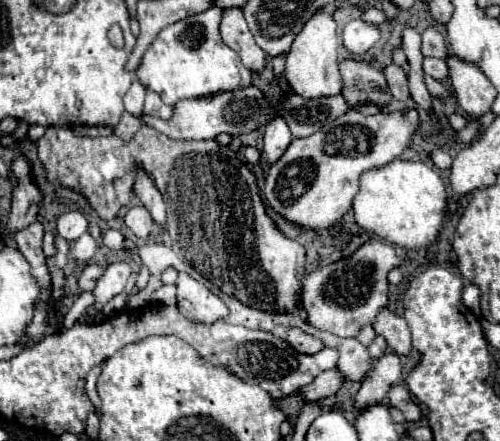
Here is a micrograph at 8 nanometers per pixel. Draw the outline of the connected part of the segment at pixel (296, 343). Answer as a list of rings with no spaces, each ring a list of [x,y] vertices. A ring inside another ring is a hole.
[[[290,328],[290,330],[288,330],[286,342],[288,342],[294,350],[298,350],[300,354],[316,354],[316,352],[320,352],[320,350],[324,348],[324,344],[322,344],[318,338],[310,336],[310,334],[306,334],[306,332],[298,330],[298,328]]]

